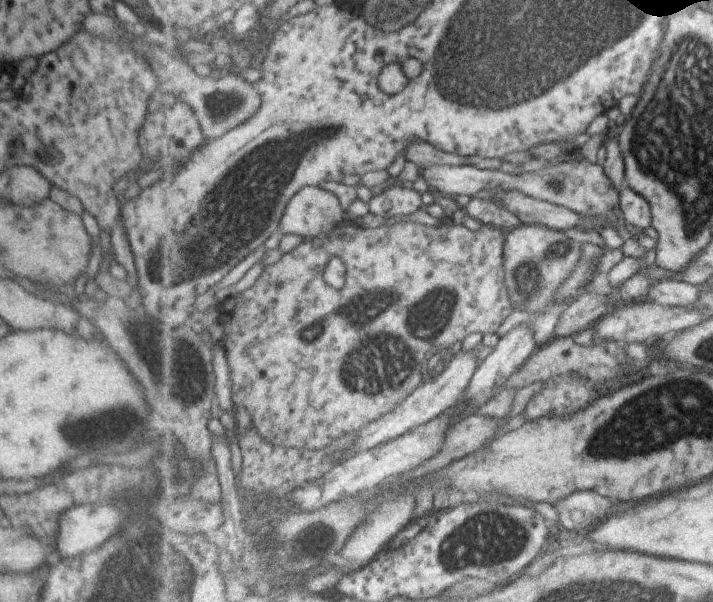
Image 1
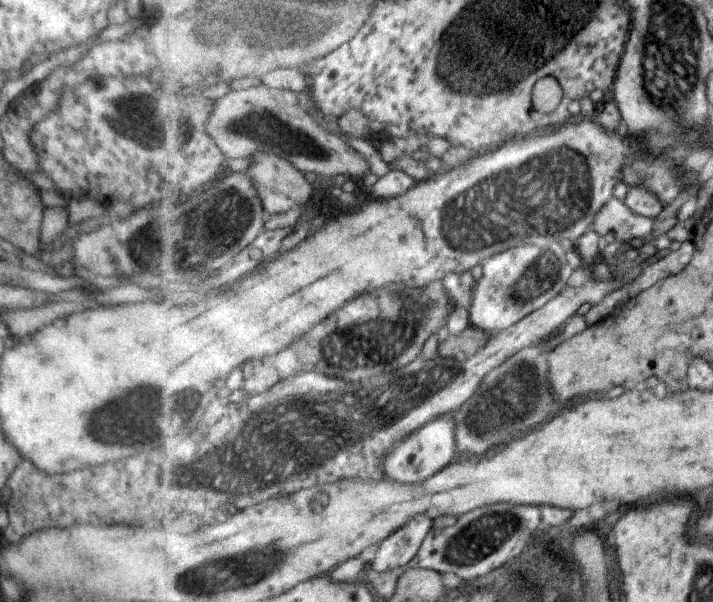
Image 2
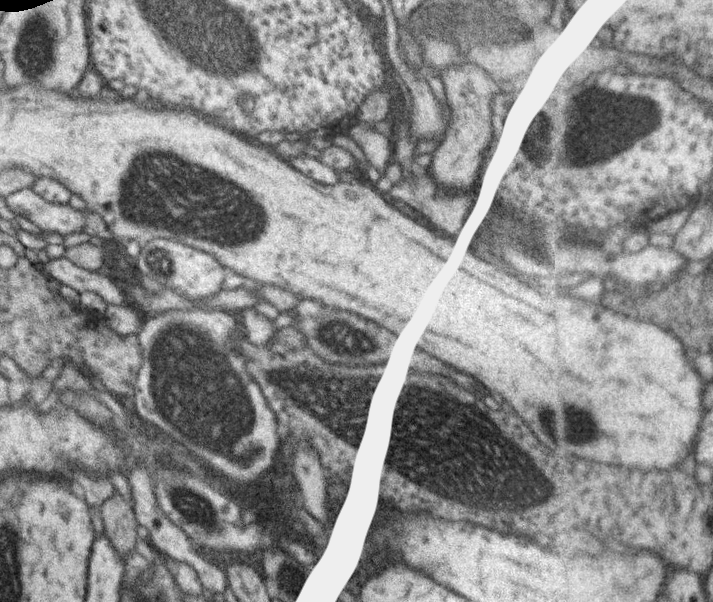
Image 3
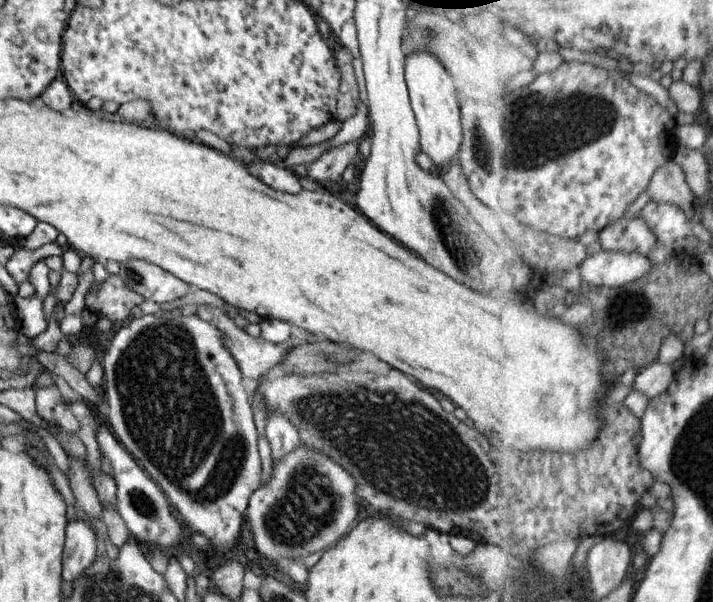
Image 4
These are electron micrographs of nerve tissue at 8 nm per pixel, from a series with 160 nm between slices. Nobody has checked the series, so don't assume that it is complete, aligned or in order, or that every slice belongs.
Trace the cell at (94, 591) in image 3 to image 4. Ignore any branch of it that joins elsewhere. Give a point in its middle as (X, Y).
(81, 541)

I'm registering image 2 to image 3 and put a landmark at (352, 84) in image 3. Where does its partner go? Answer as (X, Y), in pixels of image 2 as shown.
(353, 88)

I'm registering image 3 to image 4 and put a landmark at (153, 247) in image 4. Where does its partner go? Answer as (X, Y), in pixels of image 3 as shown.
(183, 227)

